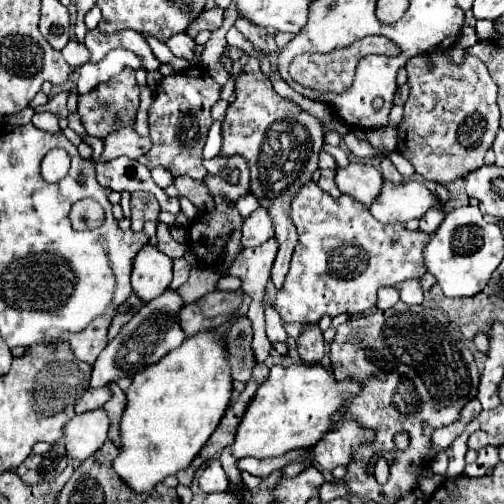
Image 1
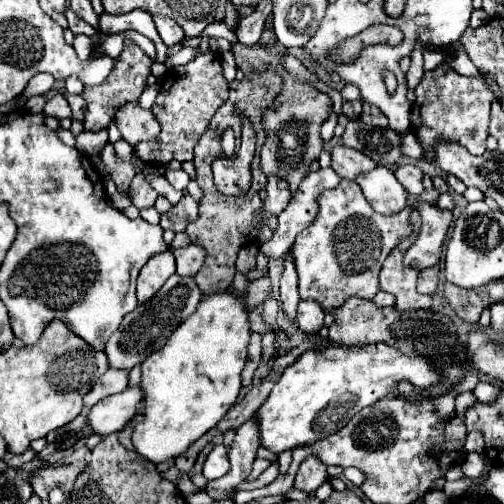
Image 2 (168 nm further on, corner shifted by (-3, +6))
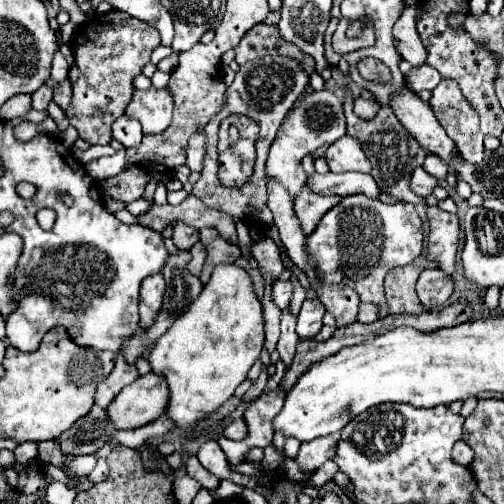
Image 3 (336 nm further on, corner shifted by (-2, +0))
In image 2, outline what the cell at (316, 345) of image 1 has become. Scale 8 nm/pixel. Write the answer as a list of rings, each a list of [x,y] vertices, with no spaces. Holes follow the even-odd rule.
[[[302,300],[298,304],[298,328],[306,334],[316,334],[322,326],[324,326],[324,310],[322,306],[318,306],[318,302],[314,300]]]

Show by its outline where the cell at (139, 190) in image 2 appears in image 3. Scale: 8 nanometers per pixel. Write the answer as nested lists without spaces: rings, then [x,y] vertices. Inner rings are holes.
[[[133,166],[133,168],[123,170],[121,174],[117,174],[113,178],[103,180],[101,186],[111,198],[129,204],[129,202],[139,200],[143,196],[149,178],[161,178],[161,176],[163,174],[159,174],[159,172],[147,172],[139,166]]]

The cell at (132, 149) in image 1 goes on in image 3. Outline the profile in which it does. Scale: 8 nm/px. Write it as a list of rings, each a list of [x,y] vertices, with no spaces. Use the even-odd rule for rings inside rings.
[[[135,90],[129,106],[125,108],[125,116],[141,122],[143,134],[161,134],[171,124],[173,98],[167,90]]]

